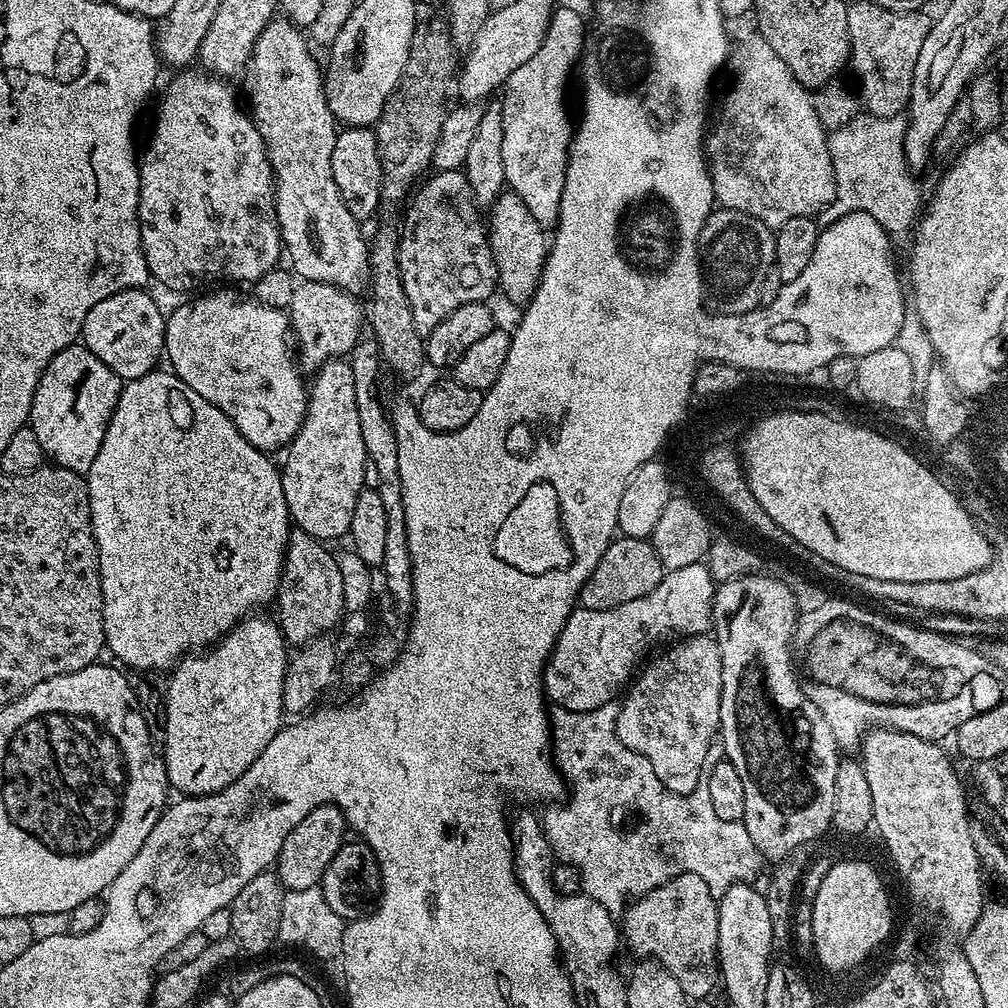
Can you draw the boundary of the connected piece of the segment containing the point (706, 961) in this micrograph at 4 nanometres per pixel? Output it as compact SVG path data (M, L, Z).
M682 874L667 880L662 886L650 890L644 896L635 897L622 913L622 936L632 947L636 958L651 958L659 962L682 986L689 1001L708 1000L711 992L718 988L720 962L718 959L718 907L717 897L710 894L710 886L702 882L698 874Z

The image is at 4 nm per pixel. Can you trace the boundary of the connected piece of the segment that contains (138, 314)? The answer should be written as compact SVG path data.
M144 288L122 290L118 294L110 294L110 298L102 298L90 314L86 314L82 343L114 370L121 381L137 380L153 371L156 364L165 355L164 326L165 309L156 305L154 297Z

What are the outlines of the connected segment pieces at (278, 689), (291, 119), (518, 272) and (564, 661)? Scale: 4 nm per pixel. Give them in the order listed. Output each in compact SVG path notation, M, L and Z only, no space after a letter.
M252 614L239 621L232 631L225 632L203 654L185 655L171 669L172 677L166 680L162 755L169 785L185 797L212 796L242 778L285 723L282 686L290 648L280 632L279 623L260 615L264 614Z
M274 18L258 34L258 42L248 61L248 104L252 121L262 134L268 148L268 161L272 163L272 175L276 177L276 217L280 223L280 239L283 251L292 259L291 271L301 281L313 280L323 284L332 284L343 292L360 294L365 291L369 279L368 250L369 241L362 229L361 221L346 210L334 186L330 170L330 154L334 154L334 142L338 131L338 121L332 115L328 99L324 93L322 68L316 65L312 52L308 49L309 41L304 41L305 33L295 24L283 18Z
M505 190L500 197L490 206L490 212L486 220L488 229L488 241L492 247L492 253L498 266L498 288L512 304L526 306L534 298L538 290L538 284L542 278L544 261L548 258L550 247L549 237L544 237L545 225L530 214L526 202L516 192Z
M698 563L665 571L662 582L650 594L634 598L626 606L614 606L610 610L577 607L544 668L545 697L555 707L575 712L598 710L598 706L613 703L629 687L637 671L636 663L655 644L698 636L713 627L712 601L716 599L716 589L707 567Z

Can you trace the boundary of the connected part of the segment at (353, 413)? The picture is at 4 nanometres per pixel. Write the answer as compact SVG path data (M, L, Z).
M333 358L315 371L316 381L311 381L308 413L300 423L298 434L287 445L288 457L282 463L280 481L282 494L286 494L286 506L291 523L297 529L310 534L321 542L348 536L350 518L354 518L354 506L364 486L364 471L368 463L366 446L362 442L362 422L358 422L358 397L354 395L354 370L347 359Z

